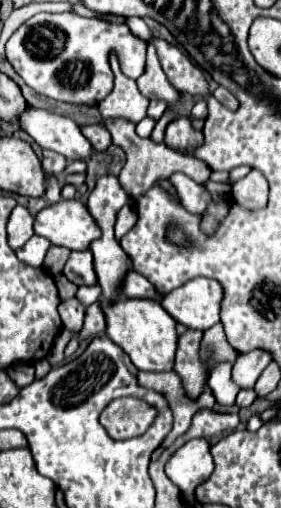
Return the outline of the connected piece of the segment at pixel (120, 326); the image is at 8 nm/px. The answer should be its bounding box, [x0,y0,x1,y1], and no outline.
[100,298,176,372]

